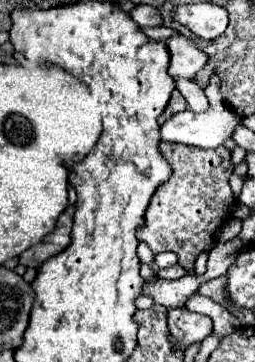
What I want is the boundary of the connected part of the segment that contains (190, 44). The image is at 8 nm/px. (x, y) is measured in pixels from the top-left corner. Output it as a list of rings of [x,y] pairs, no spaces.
[[[182,35],[166,39],[168,51],[170,51],[170,69],[168,73],[172,77],[184,77],[194,79],[198,71],[202,71],[208,63],[208,55],[198,49],[198,45],[192,39],[186,39]]]

